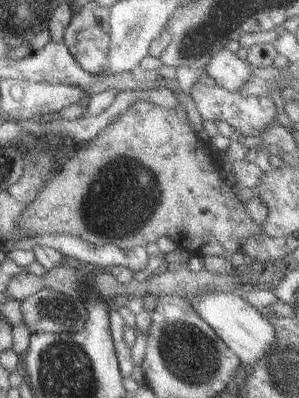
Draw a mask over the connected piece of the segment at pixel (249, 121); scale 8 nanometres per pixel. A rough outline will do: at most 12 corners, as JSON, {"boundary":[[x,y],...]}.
{"boundary":[[198,81],[188,94],[203,120],[261,135],[281,111],[269,97]]}

